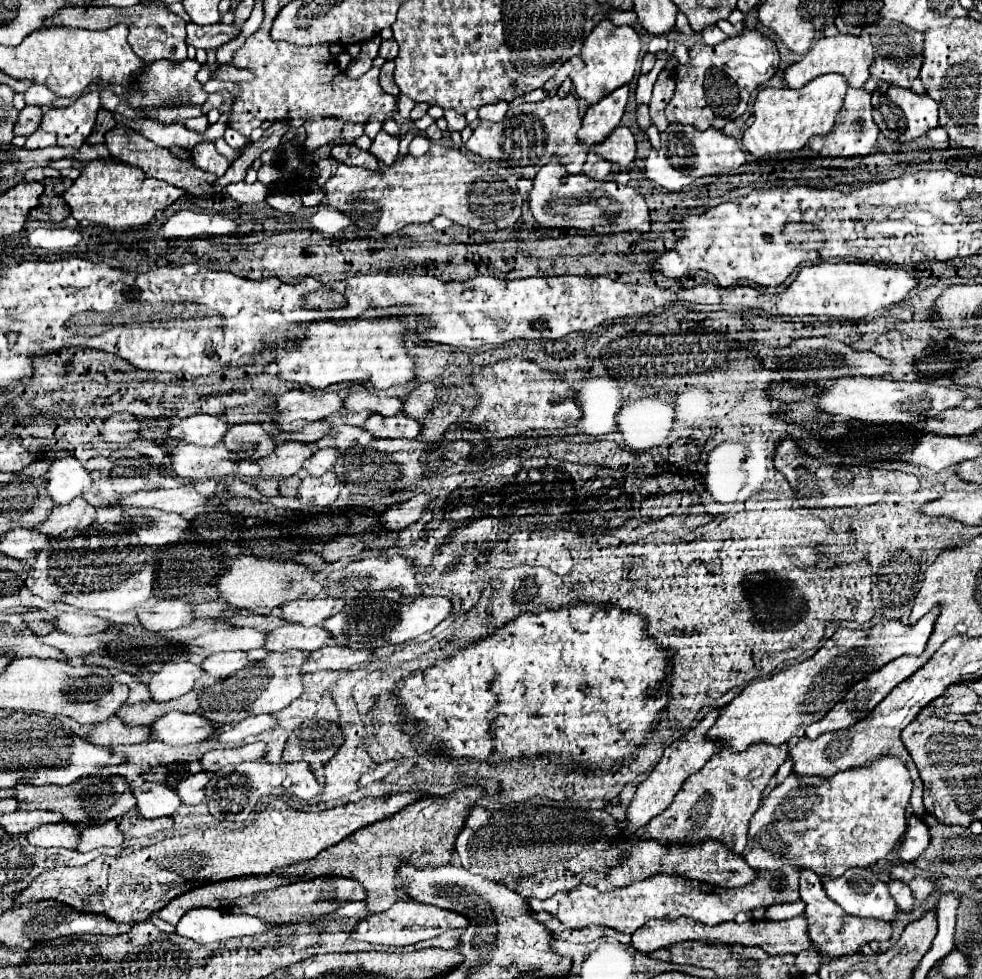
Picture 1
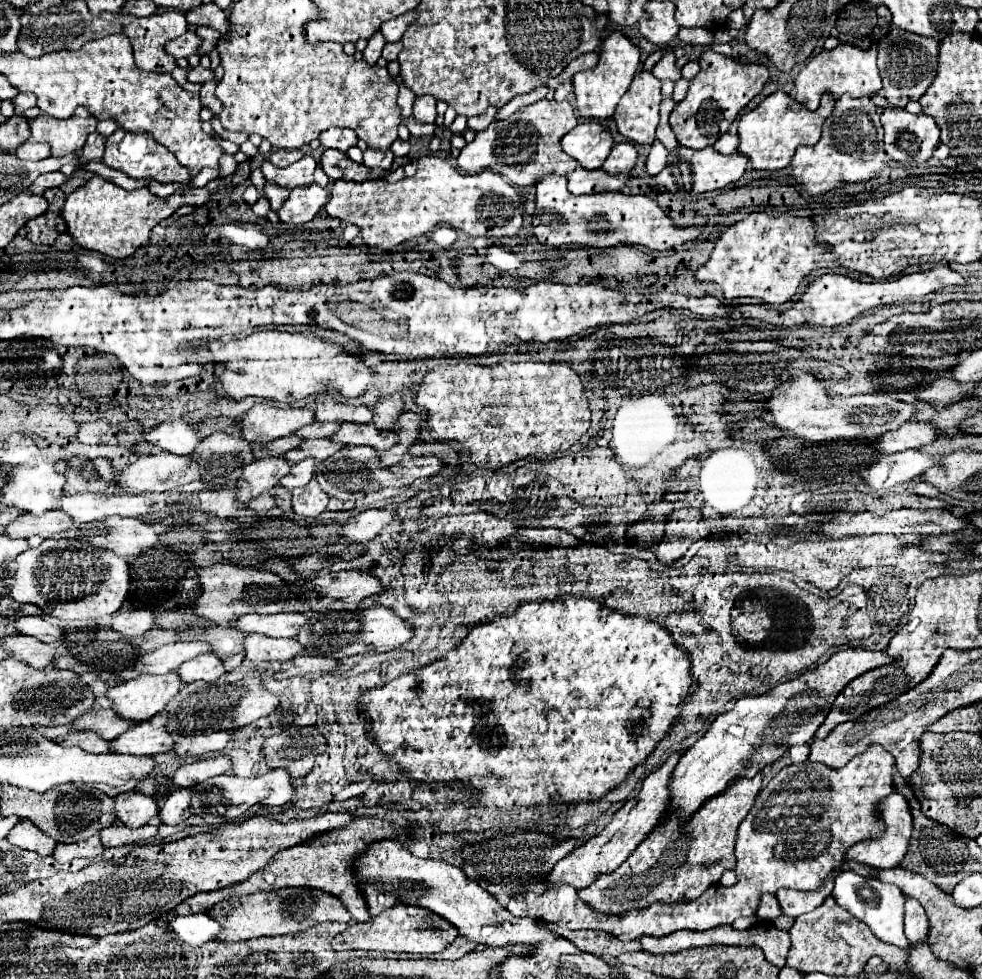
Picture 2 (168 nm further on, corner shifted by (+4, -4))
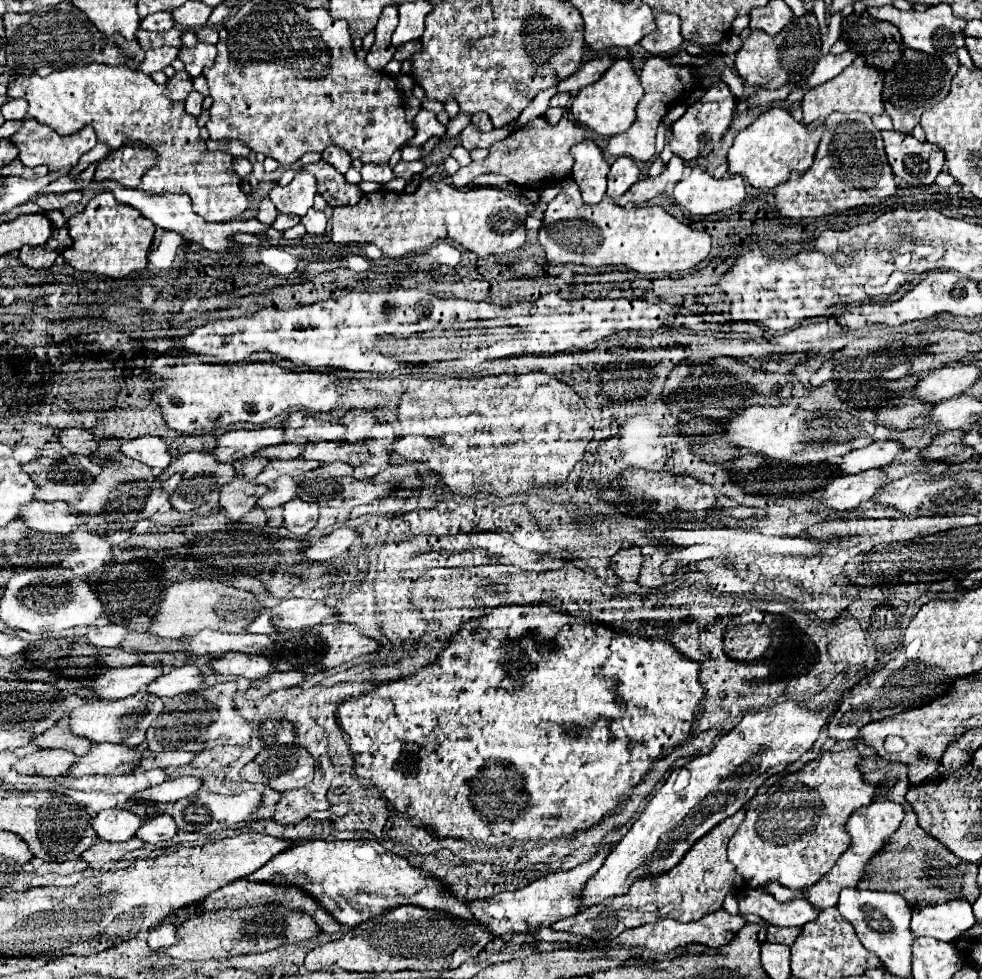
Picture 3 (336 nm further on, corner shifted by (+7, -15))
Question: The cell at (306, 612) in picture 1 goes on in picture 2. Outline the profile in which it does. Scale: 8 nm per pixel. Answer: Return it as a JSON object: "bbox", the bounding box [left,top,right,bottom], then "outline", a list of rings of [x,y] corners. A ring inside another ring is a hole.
{"bbox":[237,613,309,637],"outline":[[[273,613],[273,615],[243,615],[237,619],[237,629],[245,633],[261,633],[267,637],[295,637],[309,621],[305,613]]]}

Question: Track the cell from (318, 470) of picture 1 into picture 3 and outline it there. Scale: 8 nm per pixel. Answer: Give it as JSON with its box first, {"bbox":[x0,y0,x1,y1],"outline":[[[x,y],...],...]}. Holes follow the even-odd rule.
{"bbox":[258,476,296,508],"outline":[[[282,476],[278,478],[272,488],[268,488],[268,492],[258,500],[258,506],[262,508],[276,508],[276,506],[284,506],[286,502],[290,502],[294,498],[294,488],[296,482],[290,476]]]}

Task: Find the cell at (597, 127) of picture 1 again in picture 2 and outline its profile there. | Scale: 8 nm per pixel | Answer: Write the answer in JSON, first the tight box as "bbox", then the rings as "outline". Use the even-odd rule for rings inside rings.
{"bbox":[563,121,613,169],"outline":[[[585,121],[571,129],[563,141],[563,151],[585,169],[599,169],[613,147],[613,135],[601,121]]]}

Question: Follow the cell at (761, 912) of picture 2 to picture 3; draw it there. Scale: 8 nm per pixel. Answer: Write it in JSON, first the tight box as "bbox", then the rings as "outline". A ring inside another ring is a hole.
{"bbox":[738,890,820,926],"outline":[[[746,890],[738,902],[740,914],[756,914],[776,926],[804,926],[820,914],[820,910],[816,910],[816,906],[812,906],[806,898],[776,902],[770,894],[760,890]]]}

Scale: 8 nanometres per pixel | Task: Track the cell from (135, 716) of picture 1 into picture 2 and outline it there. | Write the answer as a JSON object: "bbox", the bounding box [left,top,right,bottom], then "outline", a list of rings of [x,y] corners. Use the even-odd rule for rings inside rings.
{"bbox":[71,709,137,741],"outline":[[[91,709],[89,713],[85,713],[83,717],[77,717],[77,721],[71,723],[73,729],[81,729],[81,731],[91,729],[109,741],[119,737],[133,725],[137,725],[137,723],[129,721],[129,719],[121,719],[119,715],[111,715],[111,709]]]}

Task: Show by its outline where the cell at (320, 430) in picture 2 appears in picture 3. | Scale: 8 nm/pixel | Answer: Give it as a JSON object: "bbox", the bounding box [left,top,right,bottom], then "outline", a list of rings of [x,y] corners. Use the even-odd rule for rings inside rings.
{"bbox":[254,444,302,460],"outline":[[[280,444],[280,446],[264,448],[264,450],[256,452],[254,456],[262,456],[268,460],[290,460],[290,458],[300,456],[300,450],[302,450],[302,446],[298,446],[298,444]]]}

